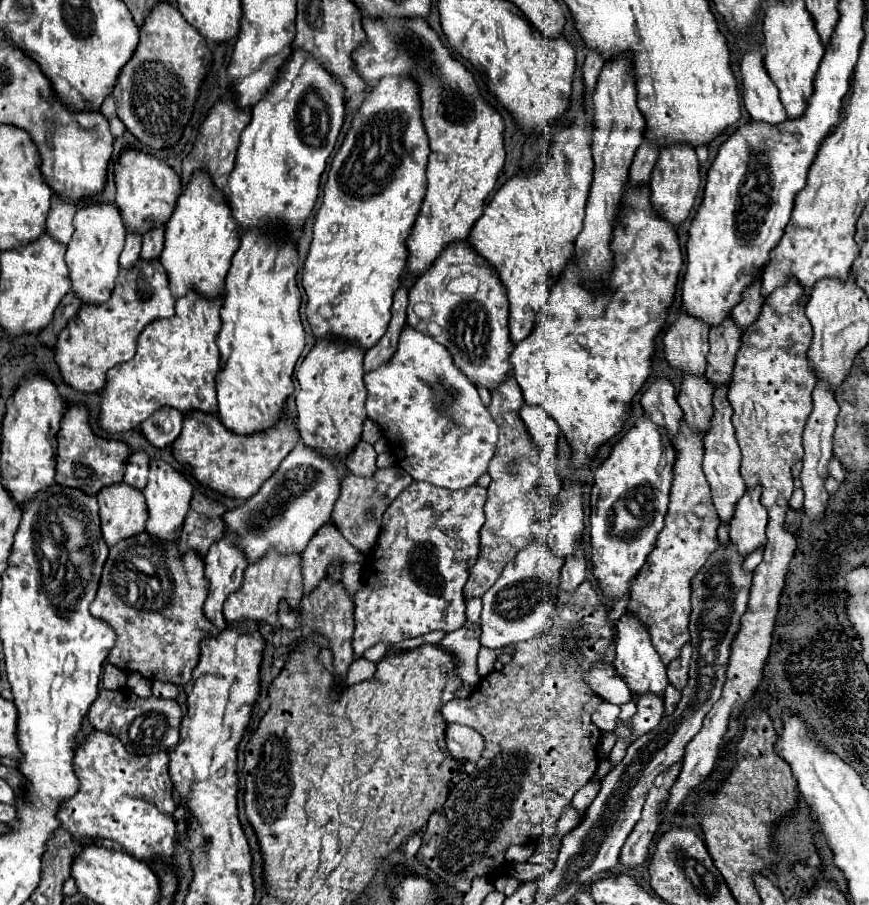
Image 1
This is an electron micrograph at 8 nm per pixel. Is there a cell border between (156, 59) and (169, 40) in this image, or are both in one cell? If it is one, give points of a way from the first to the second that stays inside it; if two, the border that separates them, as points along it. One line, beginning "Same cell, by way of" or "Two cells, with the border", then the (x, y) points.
Same cell, by way of (155, 46)

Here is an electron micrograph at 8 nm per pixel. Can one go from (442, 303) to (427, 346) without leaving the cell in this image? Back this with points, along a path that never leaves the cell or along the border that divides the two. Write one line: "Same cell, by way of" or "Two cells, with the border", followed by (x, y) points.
Two cells, with the border (406, 324), (411, 325), (413, 329), (418, 329), (421, 333), (431, 334), (441, 345), (445, 345), (452, 353), (455, 365), (460, 369)

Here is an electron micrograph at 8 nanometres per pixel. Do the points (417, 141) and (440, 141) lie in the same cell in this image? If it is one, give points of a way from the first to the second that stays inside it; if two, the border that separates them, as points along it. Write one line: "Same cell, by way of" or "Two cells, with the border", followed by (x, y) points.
Two cells, with the border (418, 87), (420, 89), (422, 122), (424, 123), (431, 148), (427, 167), (427, 194), (425, 196)

